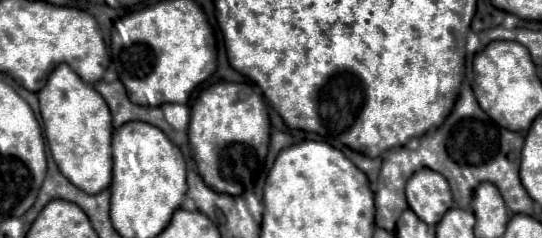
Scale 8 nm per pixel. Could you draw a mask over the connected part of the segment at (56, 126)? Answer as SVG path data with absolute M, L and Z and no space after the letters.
M58 65L38 91L38 99L46 141L60 173L88 195L108 189L112 181L112 115L104 97L68 65Z

